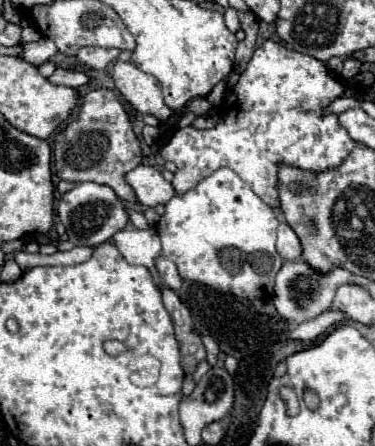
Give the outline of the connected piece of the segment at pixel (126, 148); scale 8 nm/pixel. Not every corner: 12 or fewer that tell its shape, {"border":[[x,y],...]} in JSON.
{"border":[[90,91],[54,145],[64,181],[110,185],[124,175],[142,147],[114,91]]}

